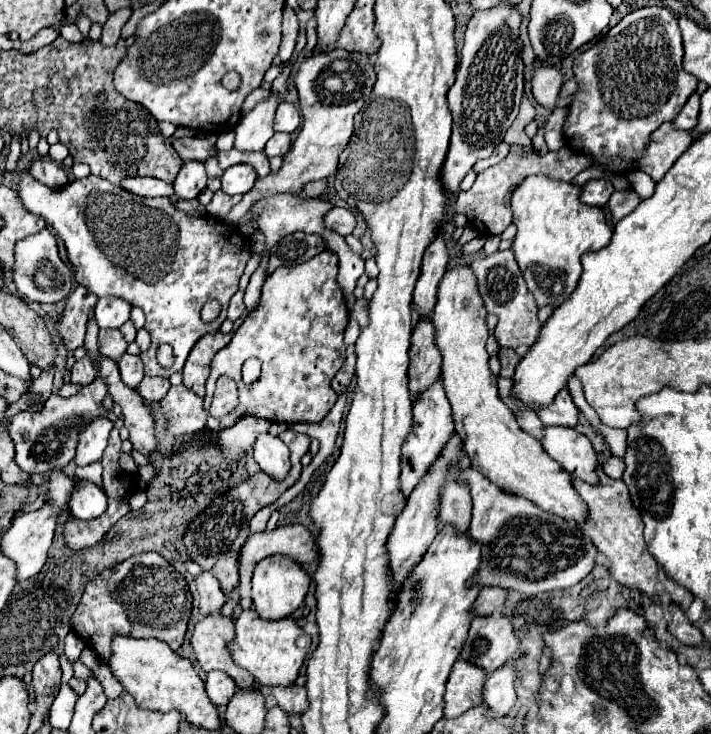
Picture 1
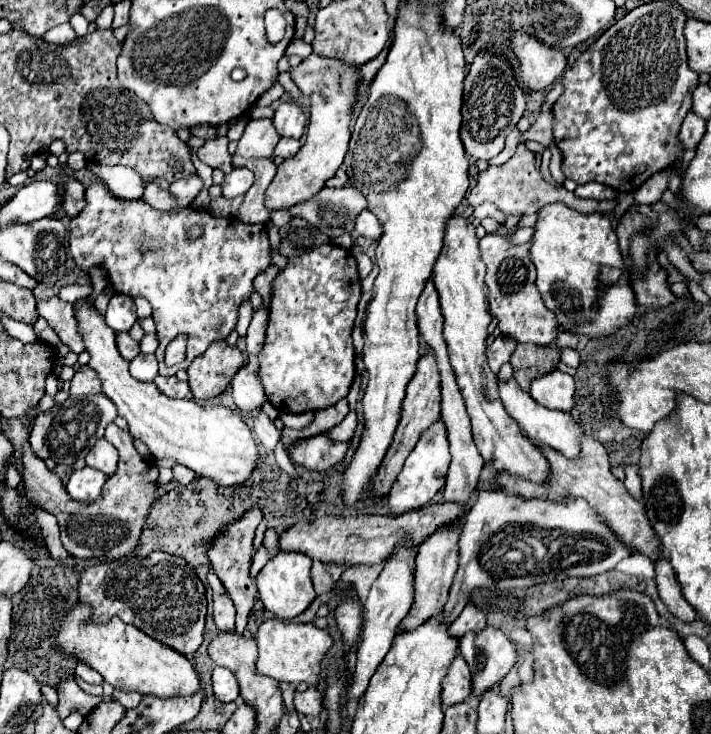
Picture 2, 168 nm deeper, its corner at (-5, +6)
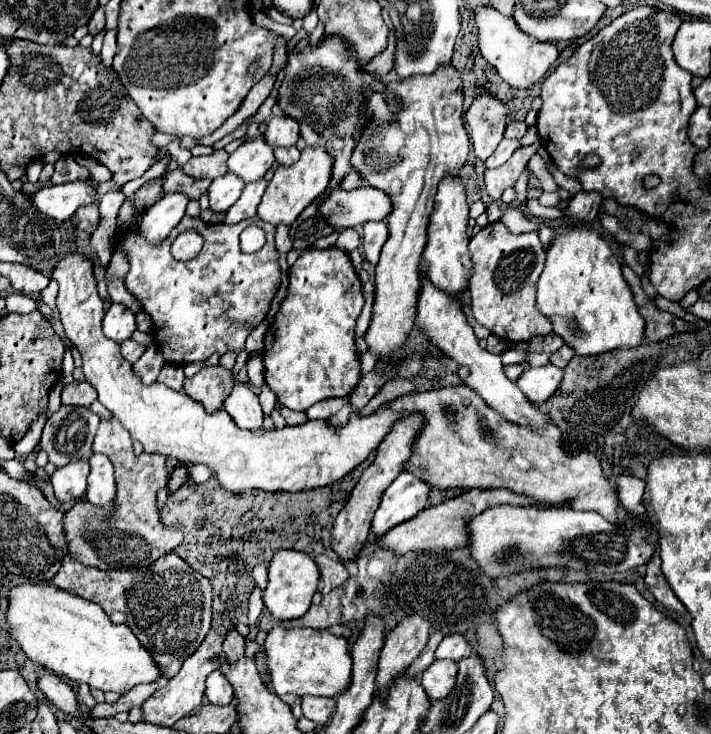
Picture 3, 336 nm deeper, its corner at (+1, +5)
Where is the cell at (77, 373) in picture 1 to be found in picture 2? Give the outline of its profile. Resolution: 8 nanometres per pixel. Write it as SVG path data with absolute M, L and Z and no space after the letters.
M81 366L73 380L71 380L71 396L79 398L79 396L85 396L85 394L95 394L101 390L101 380L99 380L99 374L95 370L91 370L89 366Z

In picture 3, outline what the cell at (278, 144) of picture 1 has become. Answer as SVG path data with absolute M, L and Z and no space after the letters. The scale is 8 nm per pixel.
M277 147L275 149L275 159L279 165L293 165L293 161L297 161L301 157L297 147Z

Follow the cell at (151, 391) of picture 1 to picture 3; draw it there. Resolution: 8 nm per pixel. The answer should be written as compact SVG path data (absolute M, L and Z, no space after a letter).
M167 363L167 365L161 369L161 373L159 373L157 381L165 383L167 387L171 387L171 389L175 389L175 391L181 391L181 389L183 389L183 381L185 381L185 375L183 375L183 365L177 365L177 363Z

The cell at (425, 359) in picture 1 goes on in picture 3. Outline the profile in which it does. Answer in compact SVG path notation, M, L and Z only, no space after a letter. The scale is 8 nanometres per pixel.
M411 415L411 417L405 417L401 419L393 429L391 433L383 439L383 443L379 445L377 449L377 457L375 461L371 463L371 467L365 469L365 473L361 475L361 481L357 483L357 487L353 489L351 493L351 499L347 501L347 505L341 509L341 513L337 515L333 527L331 527L331 547L333 551L339 555L339 559L343 563L347 561L355 561L359 551L363 549L363 545L369 541L369 529L371 529L371 519L373 519L373 513L377 511L379 507L379 501L381 501L381 495L383 491L395 481L395 477L403 471L403 465L405 461L409 459L409 453L411 453L411 445L419 433L423 425L423 417L421 415Z

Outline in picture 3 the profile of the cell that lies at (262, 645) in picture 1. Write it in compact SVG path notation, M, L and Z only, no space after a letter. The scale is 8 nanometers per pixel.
M275 627L265 639L265 649L269 659L267 663L271 671L271 685L279 697L287 693L295 693L297 697L335 697L341 695L351 683L351 651L345 637L309 627Z

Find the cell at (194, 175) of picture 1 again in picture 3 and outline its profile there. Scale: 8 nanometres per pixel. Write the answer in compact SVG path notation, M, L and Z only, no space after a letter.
M167 193L163 199L157 201L157 205L149 207L143 213L139 233L151 243L159 245L169 237L169 233L177 227L177 223L185 215L189 199L181 197L181 193Z

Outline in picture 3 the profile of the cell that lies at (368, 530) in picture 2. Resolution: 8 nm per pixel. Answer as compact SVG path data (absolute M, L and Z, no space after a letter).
M471 489L459 497L453 497L449 501L443 501L441 505L427 507L421 513L417 513L413 519L393 527L385 537L377 539L379 545L385 545L387 549L397 549L397 553L407 553L409 549L457 549L465 547L469 543L469 533L467 525L473 517L483 513L485 509L497 507L497 505L531 505L531 507L549 507L545 503L533 501L527 495L513 493L509 489Z

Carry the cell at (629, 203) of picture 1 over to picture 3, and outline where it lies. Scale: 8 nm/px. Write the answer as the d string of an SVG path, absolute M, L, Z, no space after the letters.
M623 265L623 275L625 275L625 281L629 283L629 287L631 287L631 291L633 291L637 309L639 309L641 317L645 319L645 325L647 325L647 327L645 327L645 335L649 337L649 341L659 343L659 341L671 337L673 333L683 333L683 331L689 331L689 329L691 329L683 319L679 319L679 317L675 317L675 315L671 315L671 313L659 311L659 309L649 301L649 297L647 297L647 295L643 293L643 289L641 289L641 281L639 281L637 273L631 271L631 267Z

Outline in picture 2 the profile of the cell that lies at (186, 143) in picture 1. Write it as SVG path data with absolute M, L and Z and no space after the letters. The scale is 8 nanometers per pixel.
M225 136L211 138L201 148L197 148L197 158L201 162L209 164L211 168L221 168L227 174L233 170L231 154L227 152L227 144L229 144L229 140Z

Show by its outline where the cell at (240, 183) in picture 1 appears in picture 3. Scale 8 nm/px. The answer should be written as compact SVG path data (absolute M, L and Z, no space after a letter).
M227 173L225 177L217 177L217 181L211 181L209 185L209 203L211 203L211 211L213 213L225 213L231 209L231 205L237 203L237 199L241 197L245 183L237 177L233 177L233 173Z

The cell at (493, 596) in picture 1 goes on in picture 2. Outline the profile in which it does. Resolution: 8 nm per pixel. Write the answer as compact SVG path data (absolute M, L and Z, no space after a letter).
M467 604L461 612L461 616L449 626L451 634L461 638L463 632L469 632L469 630L479 630L479 628L485 628L487 626L487 616L483 614L483 610L475 604Z

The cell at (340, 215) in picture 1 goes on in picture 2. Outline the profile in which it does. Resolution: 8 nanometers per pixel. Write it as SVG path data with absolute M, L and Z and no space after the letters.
M363 210L363 212L357 214L357 218L355 218L355 232L361 234L361 236L365 236L365 238L379 240L379 234L381 234L379 220L375 220L375 216L373 216L369 210Z

